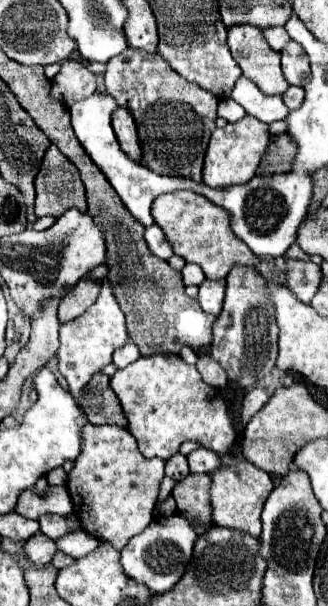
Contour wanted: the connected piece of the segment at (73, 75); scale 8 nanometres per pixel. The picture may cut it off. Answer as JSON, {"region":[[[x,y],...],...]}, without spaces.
{"region":[[[69,60],[61,66],[59,74],[53,78],[51,96],[71,106],[75,100],[83,100],[95,92],[95,76],[85,68],[85,64]]]}

